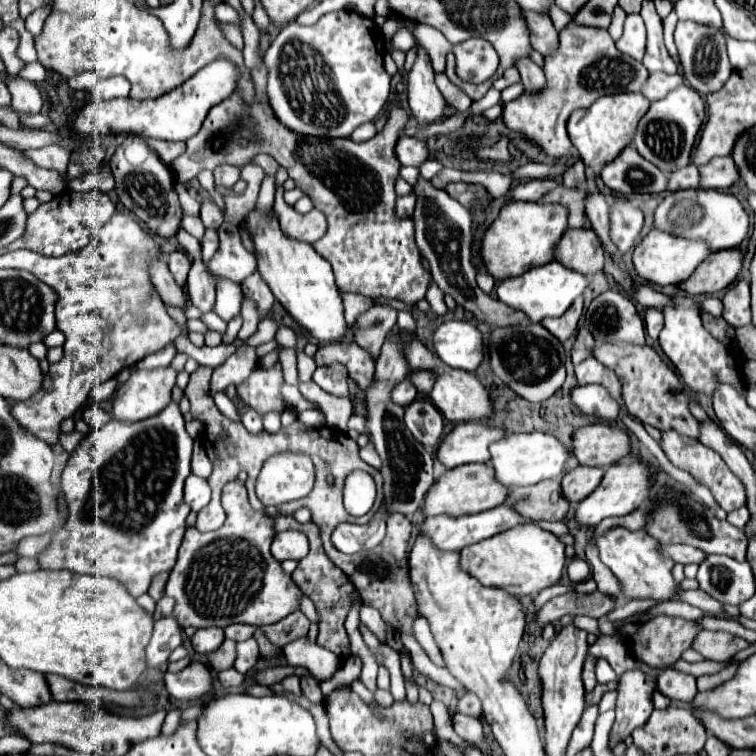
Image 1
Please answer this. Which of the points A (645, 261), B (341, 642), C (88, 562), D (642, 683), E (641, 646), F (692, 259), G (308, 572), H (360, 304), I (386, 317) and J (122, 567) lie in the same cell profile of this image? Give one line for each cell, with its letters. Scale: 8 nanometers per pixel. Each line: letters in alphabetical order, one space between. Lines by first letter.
A F
B G
C J
D
E
H
I

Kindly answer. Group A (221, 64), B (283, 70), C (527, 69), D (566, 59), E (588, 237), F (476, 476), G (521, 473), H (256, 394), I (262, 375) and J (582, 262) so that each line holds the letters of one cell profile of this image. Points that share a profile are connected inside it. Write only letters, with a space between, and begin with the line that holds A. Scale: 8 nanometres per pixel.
A
B
C
D
E J
F
G
H I

